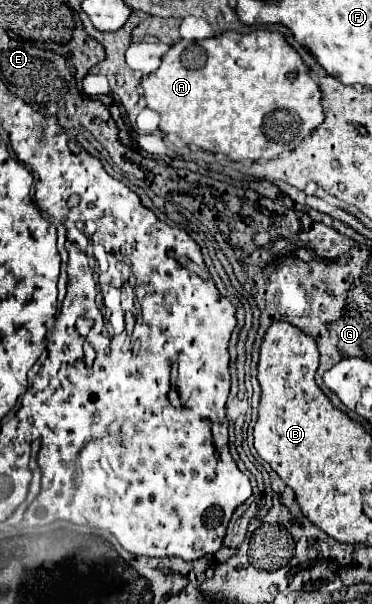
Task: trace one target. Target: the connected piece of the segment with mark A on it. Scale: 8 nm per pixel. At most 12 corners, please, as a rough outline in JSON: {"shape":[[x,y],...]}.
{"shape":[[280,31],[174,43],[160,131],[274,159],[324,121]]}

